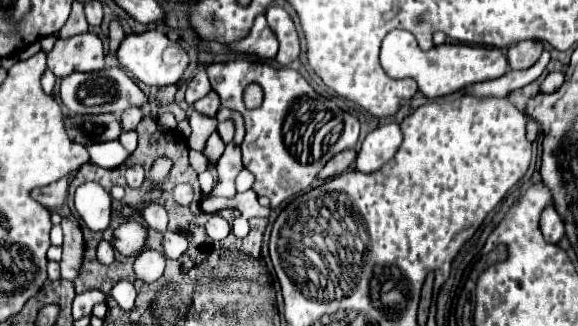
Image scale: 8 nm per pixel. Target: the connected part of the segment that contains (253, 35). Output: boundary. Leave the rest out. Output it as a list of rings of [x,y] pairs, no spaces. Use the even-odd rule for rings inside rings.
[[[258,16],[250,34],[242,38],[240,42],[228,44],[234,52],[244,52],[244,54],[258,54],[262,60],[272,60],[278,52],[278,40],[274,32],[268,28],[266,18]]]

